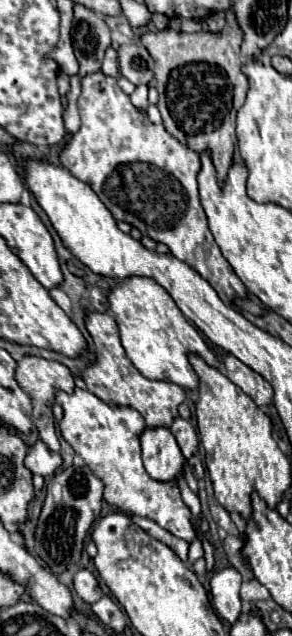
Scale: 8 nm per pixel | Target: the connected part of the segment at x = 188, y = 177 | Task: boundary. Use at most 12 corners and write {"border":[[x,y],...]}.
{"border":[[81,81],[61,165],[223,303],[247,297],[207,227],[199,155]]}

